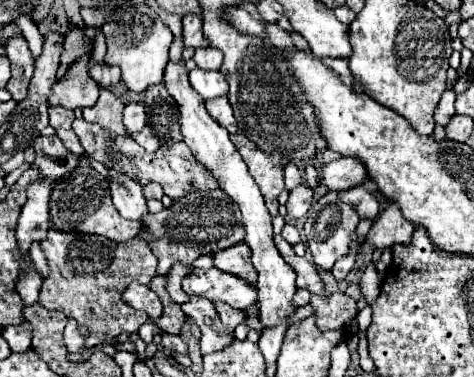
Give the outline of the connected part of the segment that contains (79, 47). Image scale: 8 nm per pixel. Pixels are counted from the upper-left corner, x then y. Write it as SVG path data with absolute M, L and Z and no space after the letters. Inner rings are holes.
M72 29L72 31L66 35L64 53L62 53L60 69L58 69L58 77L62 77L64 71L66 71L66 67L88 49L88 47L86 47L86 41L88 41L88 33L84 33L82 29Z

